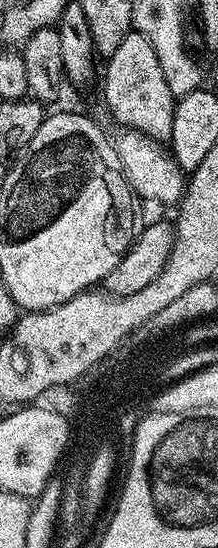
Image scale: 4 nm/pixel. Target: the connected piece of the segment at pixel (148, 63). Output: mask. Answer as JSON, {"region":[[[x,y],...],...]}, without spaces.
{"region":[[[132,30],[123,39],[121,46],[117,46],[117,50],[113,50],[113,54],[106,57],[105,64],[107,64],[107,73],[103,76],[103,100],[107,103],[112,118],[124,129],[143,132],[160,142],[170,141],[173,130],[173,110],[177,98],[169,90],[169,86],[161,74],[161,65],[157,60],[157,53],[150,42],[142,33]]]}

